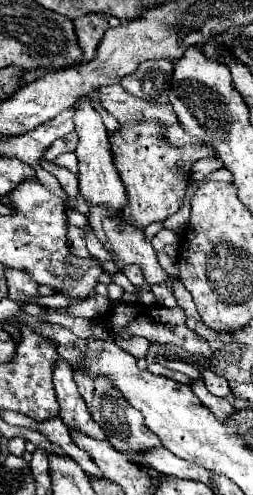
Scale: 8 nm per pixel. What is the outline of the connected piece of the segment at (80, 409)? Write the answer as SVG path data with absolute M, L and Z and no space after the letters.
M62 358L54 362L52 380L56 386L56 396L60 402L60 418L64 420L64 424L82 428L82 432L88 432L90 436L104 440L106 436L104 436L102 428L98 428L98 424L92 420L92 416L76 388L76 382L72 380L72 368L66 366Z

